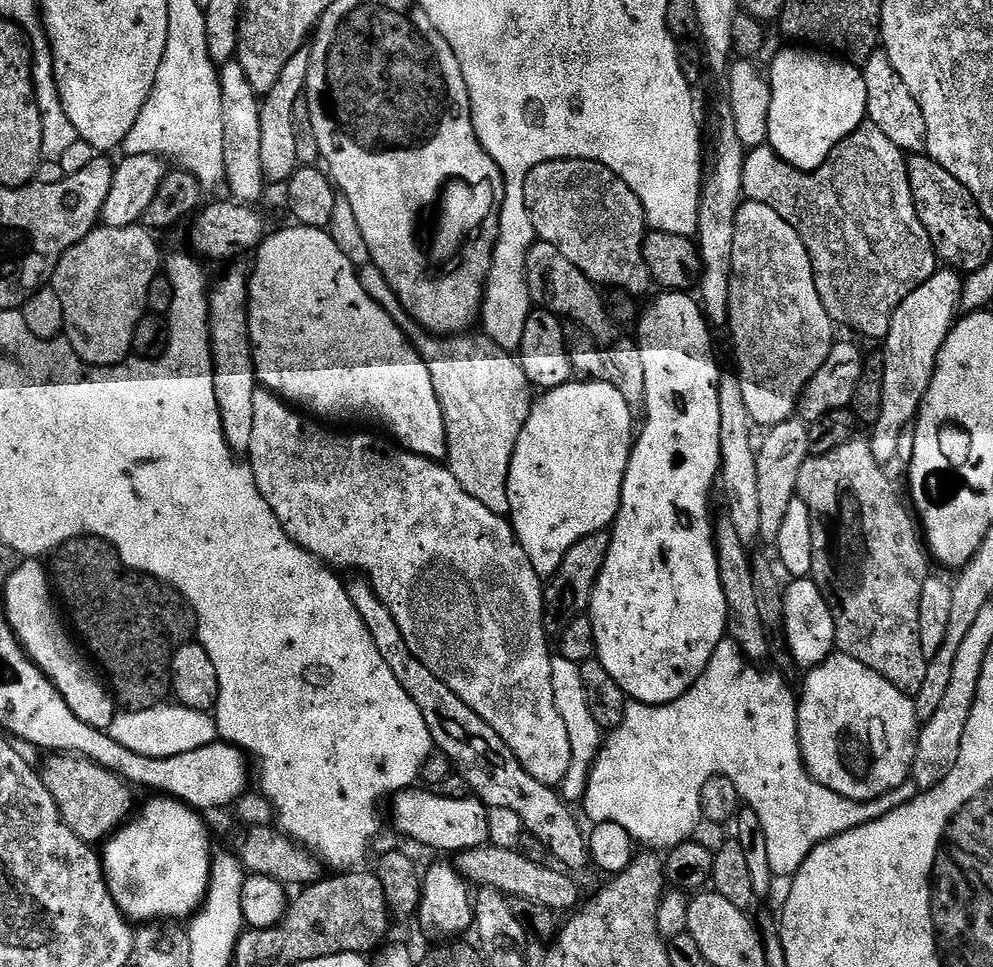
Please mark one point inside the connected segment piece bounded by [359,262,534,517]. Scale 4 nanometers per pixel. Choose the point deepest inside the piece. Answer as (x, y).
(485, 396)

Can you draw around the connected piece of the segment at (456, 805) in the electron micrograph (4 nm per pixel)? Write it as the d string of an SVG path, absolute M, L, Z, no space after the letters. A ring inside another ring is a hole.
M432 790L416 791L397 792L390 800L392 820L402 835L409 836L416 844L425 844L428 848L437 848L440 852L451 854L462 853L468 848L483 848L489 843L487 804L475 798L445 798Z

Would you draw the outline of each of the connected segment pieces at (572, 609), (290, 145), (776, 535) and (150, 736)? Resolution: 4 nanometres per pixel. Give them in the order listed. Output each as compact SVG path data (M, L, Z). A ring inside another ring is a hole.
M607 531L595 532L570 546L562 558L562 566L547 581L544 589L544 629L549 634L559 634L566 626L579 616L589 611L592 595L602 566L606 566L606 554L610 550L611 535Z
M305 46L286 62L282 74L278 74L278 82L263 93L260 113L262 114L262 174L269 185L287 185L296 169L301 167L298 154L294 151L294 102L305 95L310 74L311 47Z
M799 418L783 420L778 426L767 429L763 433L764 441L759 441L756 450L758 466L758 515L762 530L760 540L779 541L782 522L786 522L786 514L790 511L790 502L798 497L798 470L810 455L809 425Z
M165 702L150 710L121 711L106 731L114 738L114 742L126 746L126 750L154 758L190 754L190 750L198 750L218 740L215 719L209 713L183 708L175 702Z

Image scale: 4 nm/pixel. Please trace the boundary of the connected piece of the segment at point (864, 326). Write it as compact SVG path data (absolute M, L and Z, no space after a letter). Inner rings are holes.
M865 122L858 130L854 130L854 134L850 134L830 153L824 165L813 172L799 172L797 168L787 164L773 148L765 146L751 149L745 155L742 166L742 190L745 201L753 200L770 206L794 230L798 230L798 238L802 238L806 246L806 254L810 254L810 262L814 270L814 286L818 286L818 298L822 298L822 306L826 306L826 314L831 318L833 325L845 324L860 336L869 336L872 340L883 341L890 331L890 322L894 318L898 305L910 294L914 294L914 290L918 290L918 286L922 286L922 282L926 282L938 270L938 257L930 242L930 234L926 234L926 226L922 226L916 213L905 153L901 152L898 146L894 146L894 142L890 142L890 138L886 138L886 134L882 134L882 130L878 130L871 122Z

